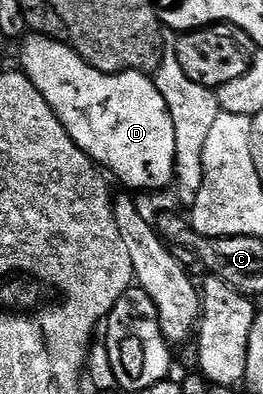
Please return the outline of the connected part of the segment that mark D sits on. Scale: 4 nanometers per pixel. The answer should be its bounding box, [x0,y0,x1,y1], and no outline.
[22,34,175,191]

